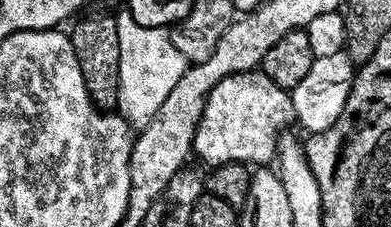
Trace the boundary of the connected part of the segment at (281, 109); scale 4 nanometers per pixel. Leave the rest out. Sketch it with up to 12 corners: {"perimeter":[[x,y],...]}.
{"perimeter":[[260,69],[206,97],[192,154],[268,164],[293,97]]}

